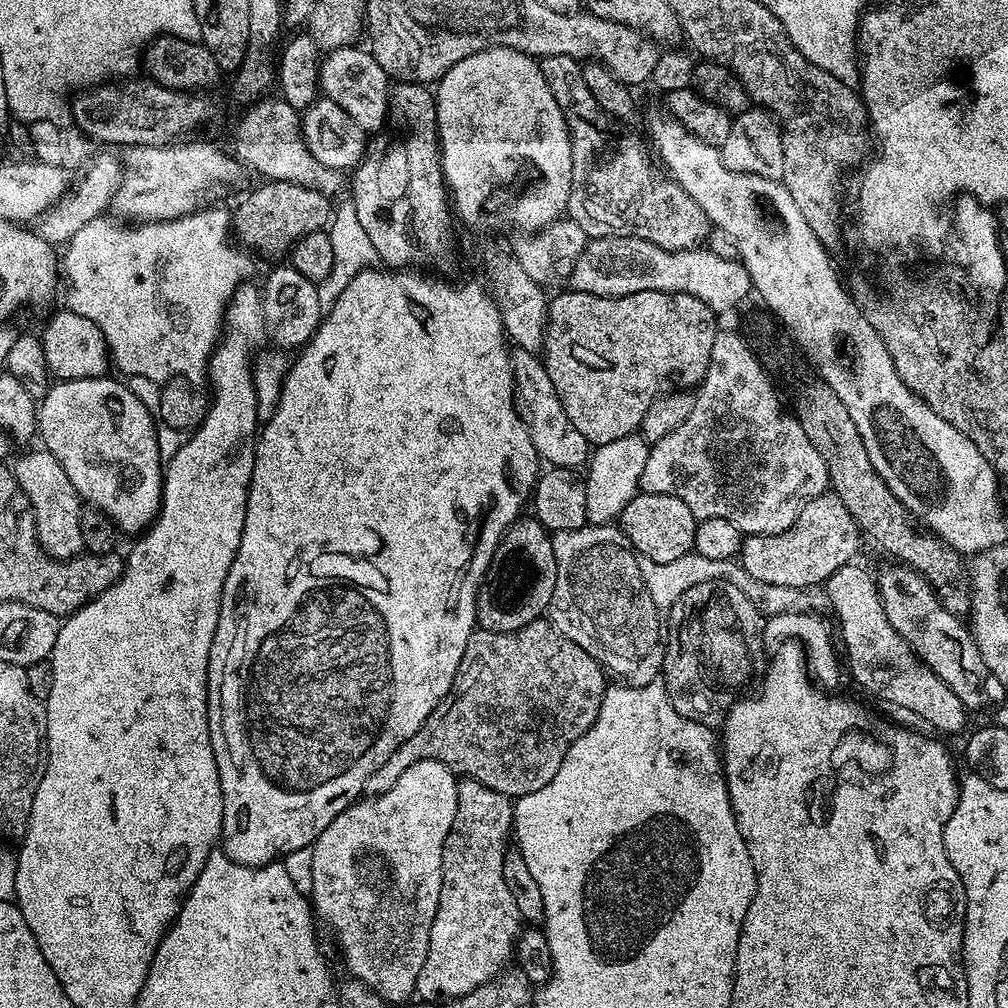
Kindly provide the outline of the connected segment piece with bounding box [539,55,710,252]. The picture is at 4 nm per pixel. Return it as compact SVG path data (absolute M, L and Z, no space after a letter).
M554 55L543 57L539 65L542 78L546 78L546 86L550 86L550 94L554 94L554 102L558 102L566 118L572 143L572 185L567 219L578 222L586 230L591 229L596 236L637 236L646 242L654 242L654 246L662 246L662 250L671 252L681 252L703 245L708 239L710 225L702 206L698 206L698 202L694 202L694 198L690 198L690 194L686 194L686 190L682 190L682 186L675 180L664 174L659 176L652 169L651 162L644 157L644 148L640 145L639 138L631 136L627 132L627 127L612 119L595 101L583 78L581 61L566 55Z

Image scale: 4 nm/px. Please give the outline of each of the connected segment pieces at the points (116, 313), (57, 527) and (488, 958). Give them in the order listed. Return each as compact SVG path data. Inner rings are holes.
M196 220L191 221L192 228L180 228L184 226L120 226L124 228L98 228L89 226L70 237L62 252L62 280L68 284L67 311L74 314L82 314L82 318L90 318L108 343L108 355L113 356L115 352L166 352L166 354L180 354L180 364L188 364L188 373L184 378L200 382L205 379L208 370L208 358L213 348L216 347L222 335L222 321L224 310L233 293L238 287L236 272L244 272L248 268L248 260L244 257L245 251L230 241L230 224L224 220Z
M37 446L33 452L22 453L17 458L16 464L11 465L11 470L18 486L26 494L28 506L34 514L40 549L55 560L69 560L71 556L81 555L85 551L80 525L82 501L74 490L74 482L66 478L66 470L62 470L62 462L58 462L54 454Z
M461 779L456 789L458 810L442 850L444 873L442 894L438 898L438 914L434 914L434 926L430 926L430 950L426 950L426 962L422 962L422 970L416 983L415 995L424 1000L465 996L478 986L495 980L505 971L504 963L513 959L516 942L522 931L518 906L514 906L514 897L506 887L506 878L502 878L502 862L513 831L513 801L490 790L490 786L482 786L482 782L477 780Z

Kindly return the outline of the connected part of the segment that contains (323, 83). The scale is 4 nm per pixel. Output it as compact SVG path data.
M360 46L339 48L327 53L320 61L320 91L333 100L354 118L354 122L365 134L376 134L385 127L388 118L388 94L390 77L378 66L371 51L364 52Z

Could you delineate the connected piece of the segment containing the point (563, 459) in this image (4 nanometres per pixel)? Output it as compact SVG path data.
M513 347L511 353L516 411L530 434L530 442L534 442L537 456L545 465L554 468L583 469L589 462L589 442L582 438L579 430L574 430L574 422L566 418L566 410L562 410L562 402L558 402L554 382L550 382L550 374L546 374L543 359L535 352L527 352L517 347Z

